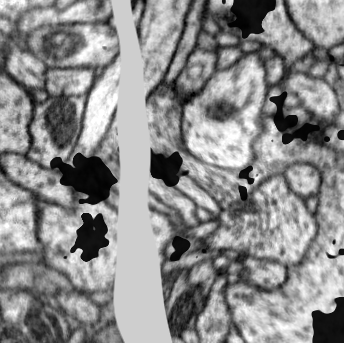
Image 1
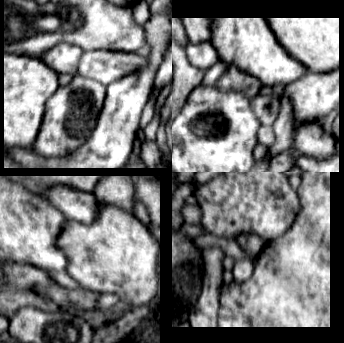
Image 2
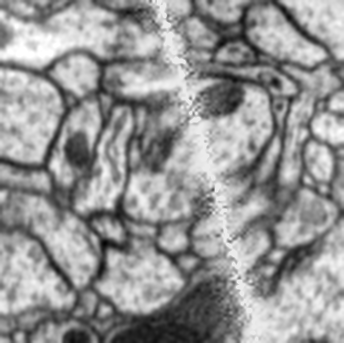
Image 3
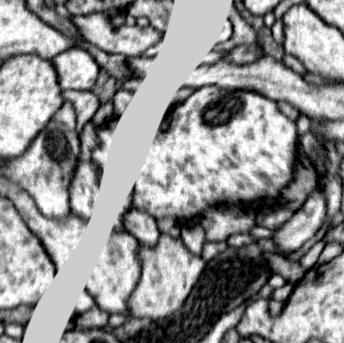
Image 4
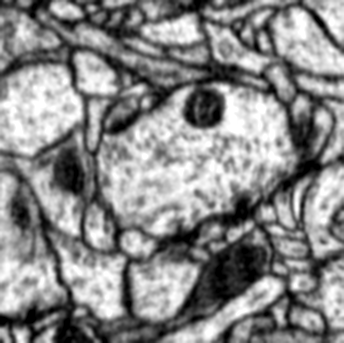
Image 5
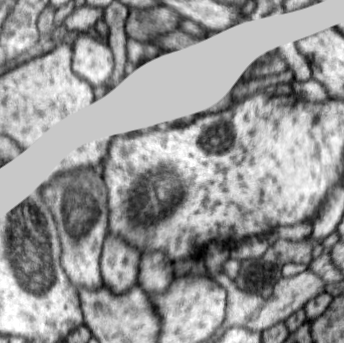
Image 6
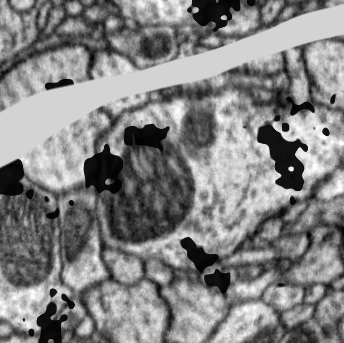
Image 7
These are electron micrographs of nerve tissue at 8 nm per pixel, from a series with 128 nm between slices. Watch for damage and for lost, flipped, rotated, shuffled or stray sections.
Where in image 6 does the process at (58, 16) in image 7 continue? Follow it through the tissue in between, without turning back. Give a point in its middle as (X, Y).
(61, 15)

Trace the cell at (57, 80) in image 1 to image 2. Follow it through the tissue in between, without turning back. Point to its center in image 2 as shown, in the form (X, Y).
(107, 67)

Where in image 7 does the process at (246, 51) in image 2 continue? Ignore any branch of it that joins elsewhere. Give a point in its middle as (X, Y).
(341, 80)

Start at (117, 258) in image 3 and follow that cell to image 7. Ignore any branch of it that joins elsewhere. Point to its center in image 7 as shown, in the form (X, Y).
(197, 308)

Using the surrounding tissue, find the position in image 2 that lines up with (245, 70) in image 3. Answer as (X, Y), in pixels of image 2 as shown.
(235, 91)

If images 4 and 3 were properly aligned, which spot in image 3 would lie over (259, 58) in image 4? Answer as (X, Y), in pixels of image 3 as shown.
(237, 56)

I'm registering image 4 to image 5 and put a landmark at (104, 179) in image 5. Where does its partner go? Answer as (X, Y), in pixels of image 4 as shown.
(90, 163)

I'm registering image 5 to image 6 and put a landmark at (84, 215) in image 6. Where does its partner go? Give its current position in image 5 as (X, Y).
(72, 192)

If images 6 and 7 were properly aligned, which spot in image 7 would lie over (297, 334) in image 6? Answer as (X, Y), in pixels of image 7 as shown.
(303, 327)

